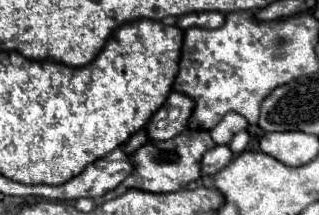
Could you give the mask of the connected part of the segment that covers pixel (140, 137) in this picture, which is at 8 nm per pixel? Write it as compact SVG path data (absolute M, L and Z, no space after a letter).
M142 129L134 134L130 140L125 144L125 151L130 156L136 149L140 148L144 143L148 142L148 134L146 129Z

